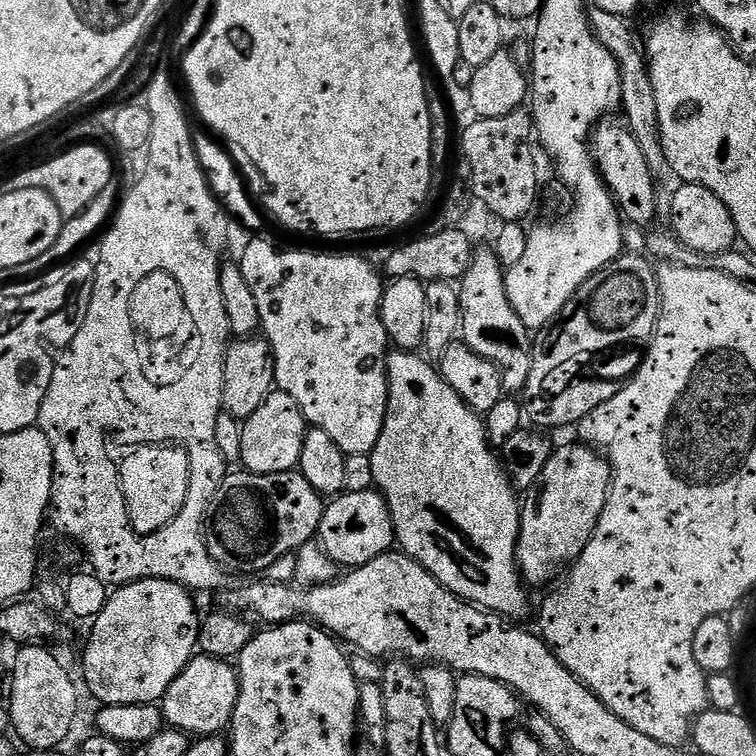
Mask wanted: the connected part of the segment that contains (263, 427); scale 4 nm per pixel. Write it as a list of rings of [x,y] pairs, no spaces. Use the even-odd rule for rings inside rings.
[[[274,390],[250,414],[248,420],[243,421],[242,454],[240,464],[254,474],[278,474],[279,472],[293,471],[300,463],[300,454],[306,421],[298,402],[290,398],[290,394]]]

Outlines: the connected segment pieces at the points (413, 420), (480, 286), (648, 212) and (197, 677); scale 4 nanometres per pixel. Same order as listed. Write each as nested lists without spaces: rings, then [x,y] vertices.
[[[392,350],[386,357],[388,409],[382,426],[382,434],[378,438],[374,450],[370,453],[372,457],[372,479],[380,495],[388,503],[388,509],[392,515],[392,525],[396,531],[395,543],[399,545],[404,555],[411,556],[413,560],[418,561],[442,587],[449,588],[461,600],[475,604],[478,608],[486,608],[498,616],[520,618],[516,616],[522,615],[527,610],[528,596],[524,593],[526,588],[522,583],[520,569],[516,563],[516,547],[520,537],[520,509],[522,507],[521,501],[518,499],[517,489],[512,487],[508,473],[504,471],[503,463],[498,459],[493,446],[489,444],[485,421],[482,419],[481,413],[475,412],[470,406],[466,406],[466,402],[462,402],[462,398],[458,398],[458,394],[454,394],[451,386],[440,377],[439,371],[433,365],[431,368],[427,364],[429,361],[423,355],[420,355],[421,357],[416,355],[420,354],[412,350]]]
[[[473,247],[468,257],[468,269],[458,281],[460,294],[460,336],[462,342],[474,354],[482,354],[486,362],[490,362],[500,371],[500,381],[505,393],[523,393],[526,382],[530,378],[530,366],[534,359],[530,329],[514,314],[514,306],[510,306],[510,298],[506,294],[504,274],[506,268],[496,257],[495,247]]]
[[[608,118],[596,125],[591,137],[592,158],[596,161],[596,169],[604,179],[611,196],[616,197],[616,206],[621,217],[629,225],[648,224],[656,216],[656,183],[654,176],[646,164],[641,147],[623,123],[615,124],[615,119]]]
[[[197,654],[184,667],[182,674],[170,682],[170,690],[166,690],[162,701],[165,725],[187,732],[192,738],[223,733],[232,723],[239,693],[240,676],[229,661]]]

